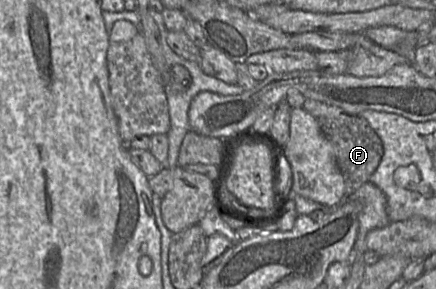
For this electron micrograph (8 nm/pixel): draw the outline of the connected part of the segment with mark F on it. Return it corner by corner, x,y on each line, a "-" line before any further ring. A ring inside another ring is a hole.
308,98
305,99
303,108
318,121
323,134
331,143
344,178
346,196
350,196
361,185
369,182
382,161
381,137
361,115
348,114
339,107

